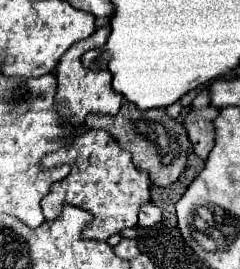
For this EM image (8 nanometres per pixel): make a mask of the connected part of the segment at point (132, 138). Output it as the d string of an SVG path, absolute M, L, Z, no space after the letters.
M124 102L124 106L120 108L120 112L116 116L90 114L86 118L86 128L106 130L108 134L112 134L112 138L120 144L120 148L128 150L132 154L134 166L148 170L150 182L154 186L166 188L172 182L176 182L186 170L190 142L186 138L186 132L182 130L182 124L178 120L168 118L164 108L140 112L140 110L136 110L136 106L130 106L130 102Z

